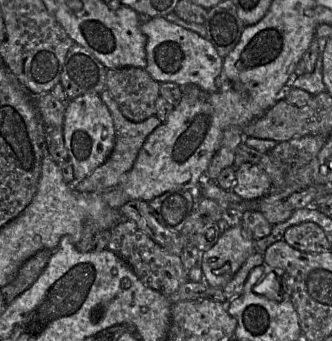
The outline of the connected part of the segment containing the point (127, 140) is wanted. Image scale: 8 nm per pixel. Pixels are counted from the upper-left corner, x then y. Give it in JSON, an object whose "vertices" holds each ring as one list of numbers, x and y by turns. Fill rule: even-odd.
{"vertices":[[107,89,102,91,99,95,102,102,109,109,113,119,115,127,115,145,112,153,102,165,96,168,85,179,74,181,72,183,75,190,83,193,103,192,121,184,134,166,138,154,147,137,161,124,160,120,156,116,151,116,141,122,132,122,122,114,118,104]]}

